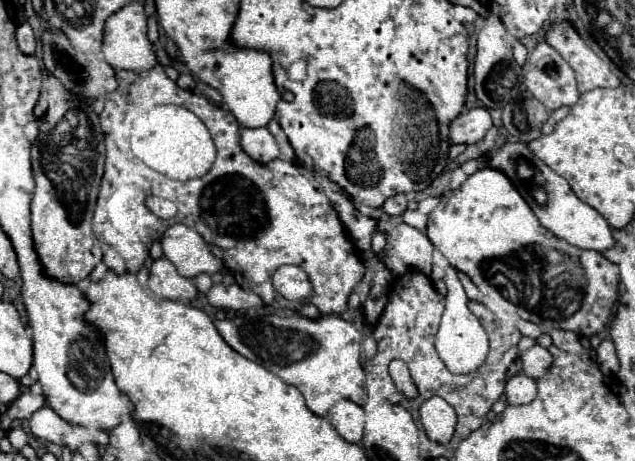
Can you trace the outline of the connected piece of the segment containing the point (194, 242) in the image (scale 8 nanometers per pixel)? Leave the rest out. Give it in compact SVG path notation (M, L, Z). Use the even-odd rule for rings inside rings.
M183 222L169 226L161 236L161 242L165 256L175 264L181 276L191 278L199 272L213 274L223 270L223 260L211 254L203 236Z

